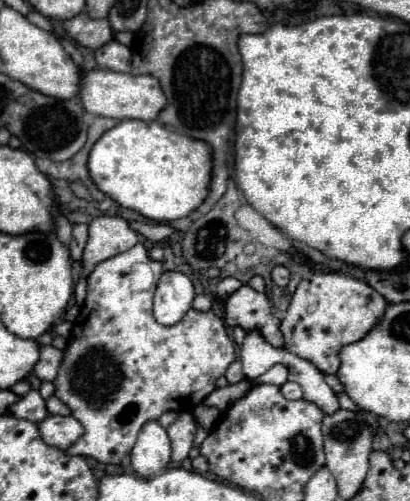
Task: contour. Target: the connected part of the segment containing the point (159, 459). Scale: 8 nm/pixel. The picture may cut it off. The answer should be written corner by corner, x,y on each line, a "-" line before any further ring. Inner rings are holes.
157,420
147,422
141,428
137,442
131,450
131,466
135,474
149,478
155,472
167,468
169,460
171,460
171,444
167,430
159,426

